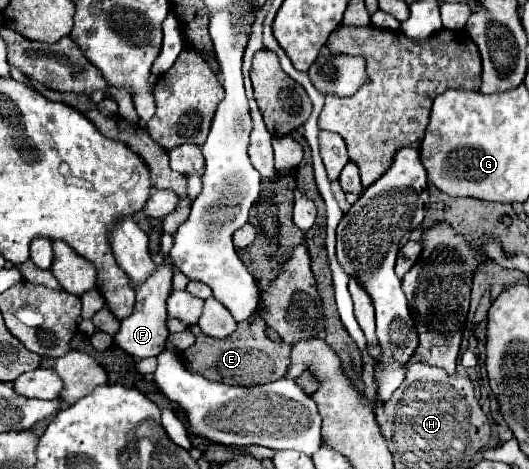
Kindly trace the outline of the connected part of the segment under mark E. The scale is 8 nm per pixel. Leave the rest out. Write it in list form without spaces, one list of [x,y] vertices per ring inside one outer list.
[[[258,314],[250,316],[250,322],[244,320],[238,324],[236,332],[228,338],[212,338],[204,334],[198,326],[190,326],[190,332],[196,336],[196,344],[182,352],[184,366],[214,382],[224,382],[232,386],[254,386],[280,380],[290,368],[290,348],[284,342],[272,342],[266,334],[266,324]]]

